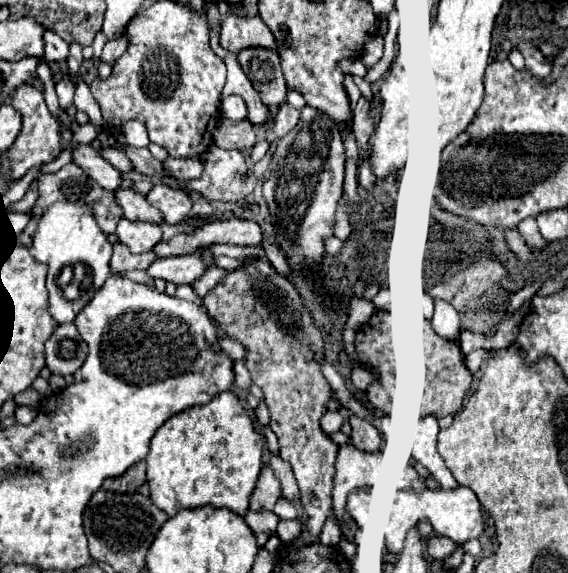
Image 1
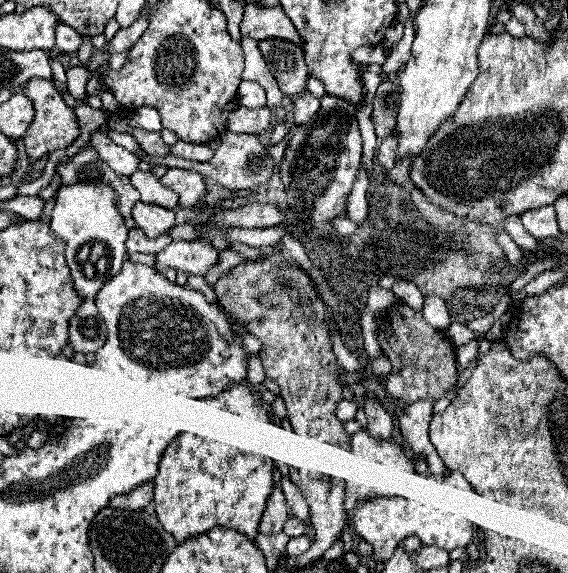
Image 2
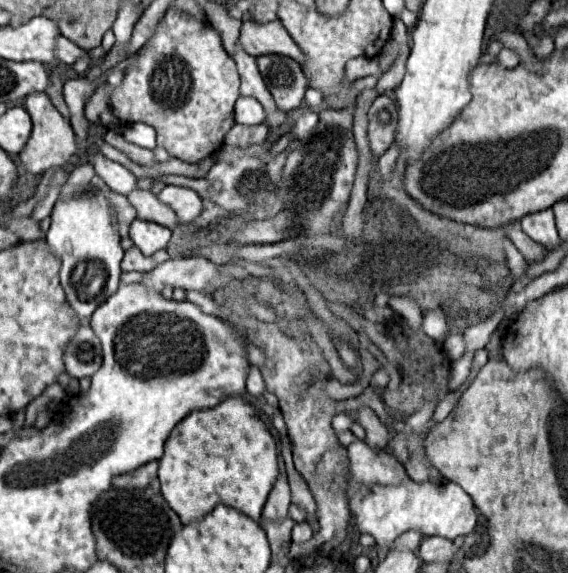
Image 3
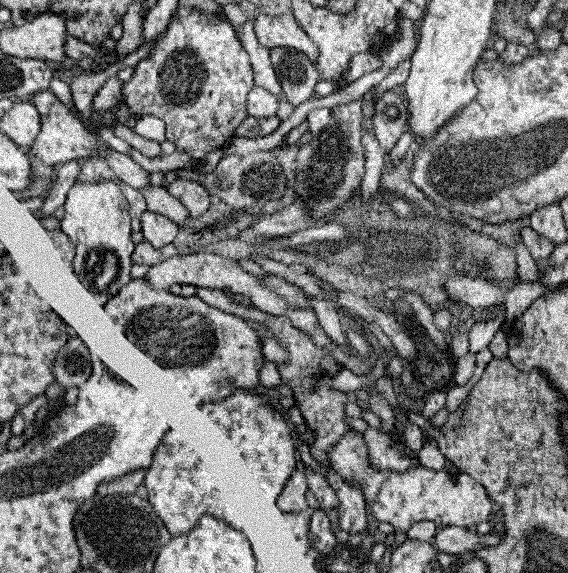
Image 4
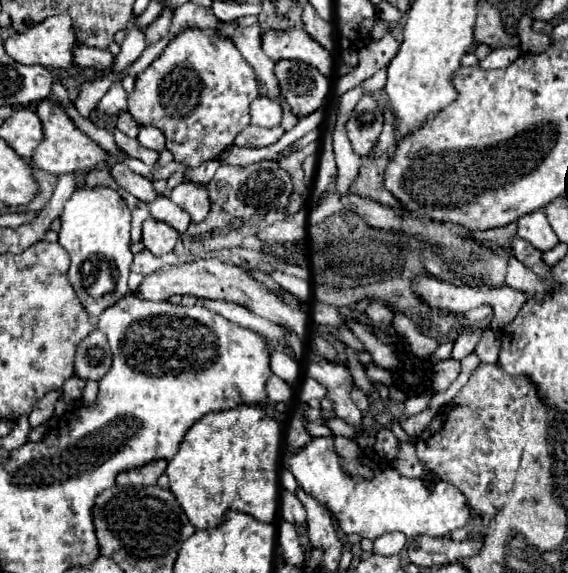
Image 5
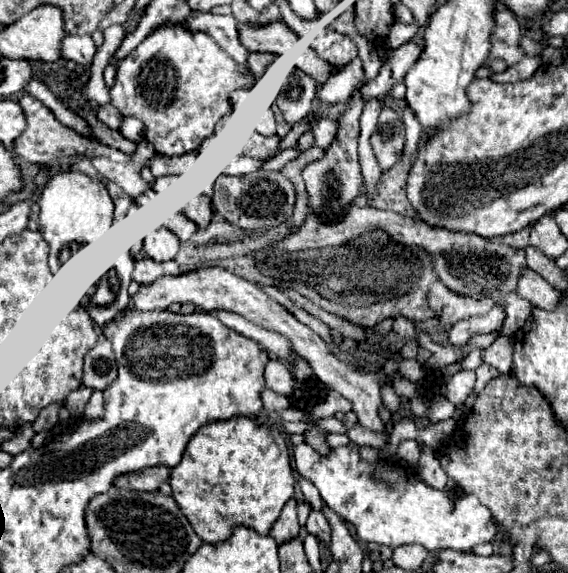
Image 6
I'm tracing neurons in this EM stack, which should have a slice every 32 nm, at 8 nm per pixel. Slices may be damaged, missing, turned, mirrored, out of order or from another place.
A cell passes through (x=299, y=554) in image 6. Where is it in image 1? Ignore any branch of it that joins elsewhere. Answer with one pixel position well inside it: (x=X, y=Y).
(x=265, y=524)

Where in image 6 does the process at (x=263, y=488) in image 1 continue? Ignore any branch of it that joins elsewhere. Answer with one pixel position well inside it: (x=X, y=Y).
(x=286, y=528)

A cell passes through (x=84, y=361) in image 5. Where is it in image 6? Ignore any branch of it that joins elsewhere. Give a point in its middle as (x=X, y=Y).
(x=101, y=370)

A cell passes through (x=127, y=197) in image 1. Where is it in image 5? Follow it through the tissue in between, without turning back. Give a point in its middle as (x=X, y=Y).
(x=163, y=208)

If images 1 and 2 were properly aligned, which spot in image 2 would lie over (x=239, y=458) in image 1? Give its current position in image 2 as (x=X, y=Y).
(x=248, y=477)

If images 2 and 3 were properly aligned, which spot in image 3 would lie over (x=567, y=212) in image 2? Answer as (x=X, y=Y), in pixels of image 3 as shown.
(x=566, y=215)

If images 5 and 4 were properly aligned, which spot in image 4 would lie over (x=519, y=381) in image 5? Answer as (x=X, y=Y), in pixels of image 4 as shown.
(x=529, y=379)

